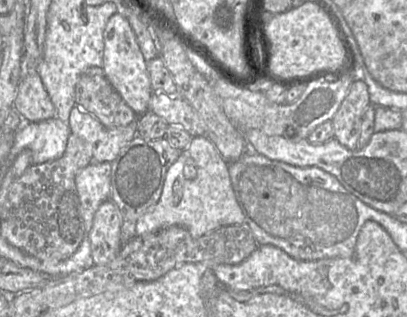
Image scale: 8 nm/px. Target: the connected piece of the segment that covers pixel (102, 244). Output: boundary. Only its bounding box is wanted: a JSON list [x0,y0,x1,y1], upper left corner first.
[89,201,122,266]

